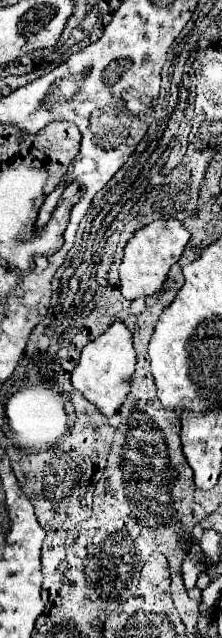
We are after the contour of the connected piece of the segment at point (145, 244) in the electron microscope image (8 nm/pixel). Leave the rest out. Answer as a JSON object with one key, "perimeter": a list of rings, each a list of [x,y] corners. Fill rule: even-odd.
{"perimeter":[[[156,220],[144,228],[140,228],[134,238],[126,244],[124,258],[120,264],[120,292],[126,300],[134,300],[140,296],[152,296],[158,292],[172,268],[174,262],[180,260],[186,244],[190,240],[190,232],[178,220]]]}

